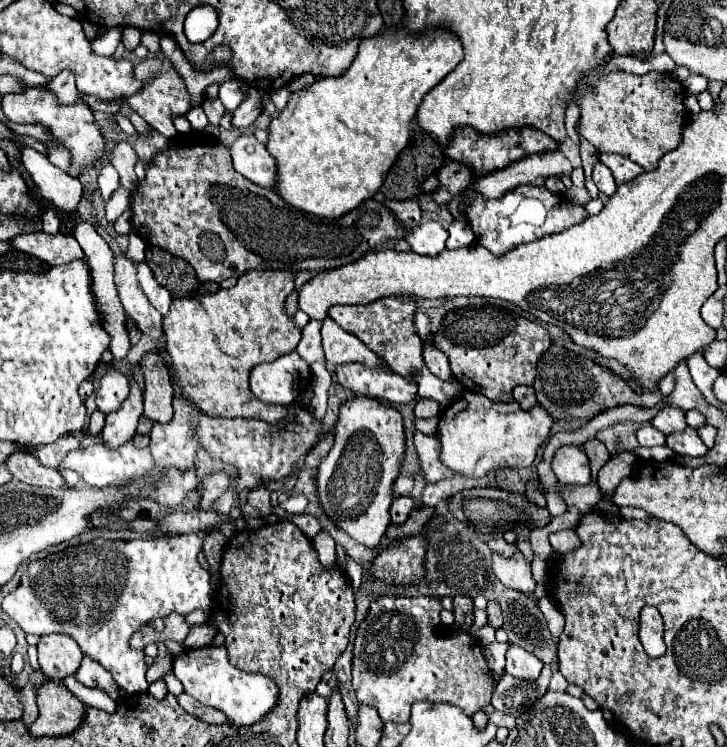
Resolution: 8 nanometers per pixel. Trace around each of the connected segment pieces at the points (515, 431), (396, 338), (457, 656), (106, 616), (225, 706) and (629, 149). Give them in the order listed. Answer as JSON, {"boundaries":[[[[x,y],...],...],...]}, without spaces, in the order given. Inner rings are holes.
{"boundaries":[[[[465,391],[459,399],[455,399],[455,403],[451,403],[447,407],[447,413],[441,413],[441,421],[439,421],[439,429],[437,429],[437,439],[439,439],[439,445],[441,445],[439,461],[447,469],[451,469],[455,475],[473,477],[473,479],[485,477],[493,469],[529,467],[535,459],[537,449],[549,439],[553,423],[555,423],[555,419],[551,419],[551,415],[547,413],[545,407],[535,405],[529,411],[523,411],[519,407],[519,403],[515,403],[515,401],[493,403],[483,393]]],[[[383,297],[367,305],[335,305],[329,309],[329,317],[335,319],[339,327],[359,337],[371,351],[375,351],[387,365],[401,377],[415,383],[415,373],[425,367],[423,361],[423,341],[413,327],[415,299],[413,297]]],[[[377,597],[371,603],[371,609],[365,621],[357,629],[355,637],[355,657],[353,657],[353,689],[359,703],[377,707],[383,721],[407,723],[411,705],[415,701],[435,701],[451,703],[461,707],[463,713],[473,717],[477,711],[485,711],[495,689],[495,675],[487,667],[483,645],[473,639],[467,631],[429,631],[427,629],[427,597]]],[[[195,533],[171,537],[139,537],[133,541],[95,539],[91,543],[67,547],[65,551],[31,563],[21,577],[21,585],[3,599],[1,609],[11,619],[15,619],[25,633],[65,633],[73,637],[79,643],[83,655],[101,663],[127,695],[147,693],[149,683],[145,681],[145,653],[133,649],[129,639],[141,625],[153,621],[155,617],[167,617],[171,611],[181,615],[187,615],[193,609],[209,611],[213,589],[209,583],[209,573],[197,561],[201,547],[203,539]]],[[[208,646],[203,649],[185,649],[173,659],[173,673],[183,683],[187,695],[203,705],[211,705],[223,711],[231,725],[253,725],[263,719],[277,703],[279,689],[275,683],[261,673],[245,673],[233,667],[227,659],[225,646]]],[[[611,55],[599,63],[591,75],[585,75],[577,89],[571,93],[569,103],[579,105],[579,133],[599,151],[617,153],[633,163],[641,165],[645,171],[657,167],[657,161],[681,141],[681,131],[685,125],[683,107],[683,85],[671,73],[649,71],[645,75],[633,75],[627,71],[605,71]]]]}

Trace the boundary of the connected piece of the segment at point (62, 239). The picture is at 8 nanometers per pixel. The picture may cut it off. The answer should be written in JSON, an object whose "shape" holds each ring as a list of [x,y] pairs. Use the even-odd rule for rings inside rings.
{"shape":[[[43,231],[23,233],[9,241],[11,249],[39,257],[49,265],[65,265],[73,259],[83,259],[83,249],[79,247],[77,239],[71,235],[47,235]]]}

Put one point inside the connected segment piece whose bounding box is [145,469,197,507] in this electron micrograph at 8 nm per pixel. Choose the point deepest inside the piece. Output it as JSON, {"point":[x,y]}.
{"point":[175,485]}

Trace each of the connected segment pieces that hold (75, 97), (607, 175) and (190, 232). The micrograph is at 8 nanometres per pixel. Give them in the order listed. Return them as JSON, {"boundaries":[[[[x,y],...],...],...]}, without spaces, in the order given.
{"boundaries":[[[[69,71],[59,73],[51,83],[41,85],[41,89],[51,91],[57,97],[57,103],[61,105],[71,105],[71,103],[85,103],[83,97],[79,95],[77,87],[75,87],[75,77]]],[[[601,161],[595,163],[595,167],[593,167],[593,181],[599,187],[599,191],[603,195],[607,195],[607,197],[613,195],[615,189],[617,189],[617,183],[615,183],[615,179],[611,175],[611,169],[609,167],[603,167]]],[[[191,145],[171,147],[167,153],[157,155],[147,167],[145,183],[139,183],[131,201],[131,223],[135,233],[169,251],[175,257],[185,259],[197,273],[201,283],[221,283],[229,277],[241,277],[247,271],[325,271],[343,267],[355,259],[361,259],[367,251],[381,247],[383,243],[405,239],[407,229],[395,215],[375,199],[367,199],[363,205],[337,219],[321,219],[311,213],[303,213],[285,203],[275,191],[263,189],[233,169],[229,149],[225,145]]]]}

